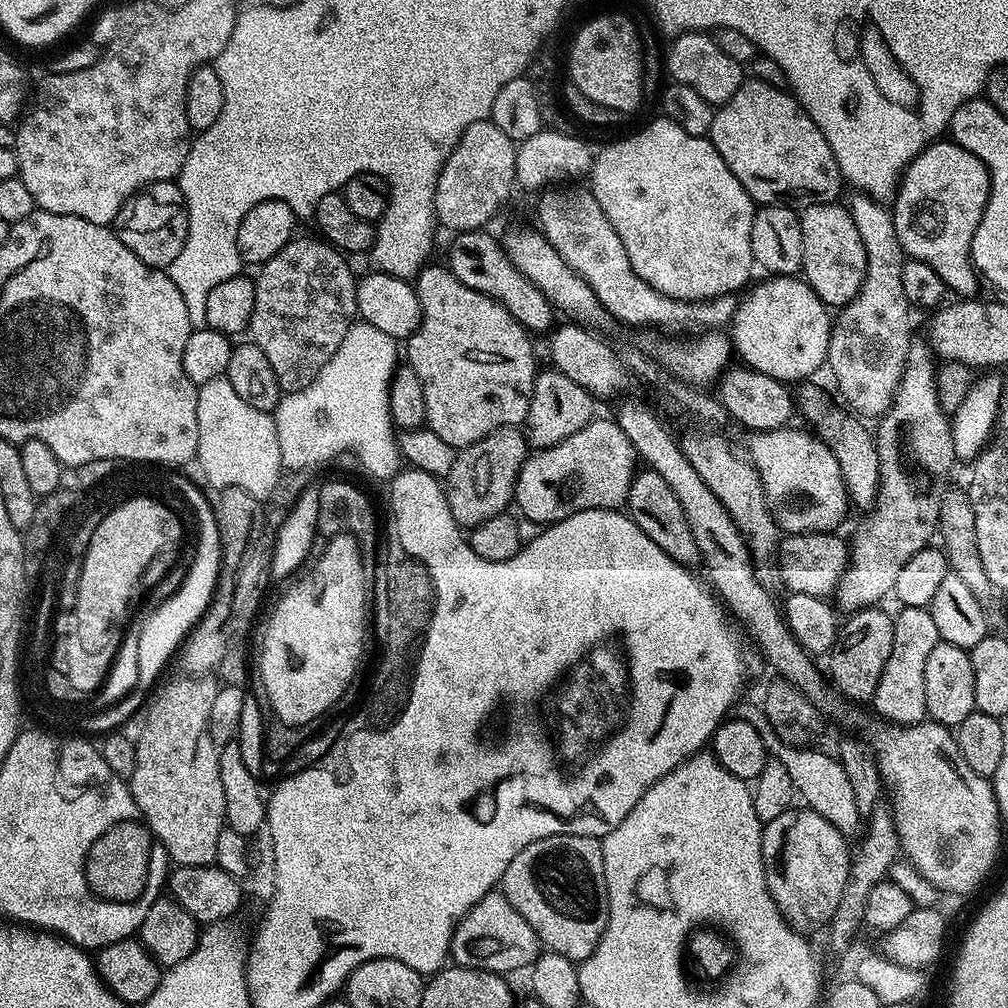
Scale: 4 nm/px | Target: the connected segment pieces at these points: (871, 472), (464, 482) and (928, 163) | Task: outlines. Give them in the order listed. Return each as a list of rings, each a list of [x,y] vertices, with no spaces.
[[[804,382],[799,385],[800,393],[796,392],[794,396],[795,407],[799,415],[801,412],[813,424],[811,427],[815,435],[824,441],[825,446],[834,454],[834,458],[838,458],[838,466],[846,482],[851,507],[871,510],[876,506],[876,493],[880,486],[876,437],[870,428],[864,425],[867,423],[861,417],[845,410],[835,399],[832,401],[830,397],[824,396],[823,390],[812,383],[816,382]]]
[[[519,427],[499,428],[457,451],[454,467],[443,485],[450,502],[450,514],[454,514],[461,529],[471,530],[486,522],[486,518],[509,511],[516,494],[516,479],[529,455],[528,437]]]
[[[941,138],[935,144],[928,145],[908,163],[900,178],[900,186],[896,189],[890,204],[894,230],[898,230],[898,242],[902,242],[902,250],[908,260],[917,260],[934,270],[949,293],[957,292],[960,298],[972,298],[982,285],[981,277],[972,265],[972,243],[974,230],[978,230],[978,222],[982,222],[982,214],[986,210],[990,178],[988,167],[970,150],[948,138]]]

